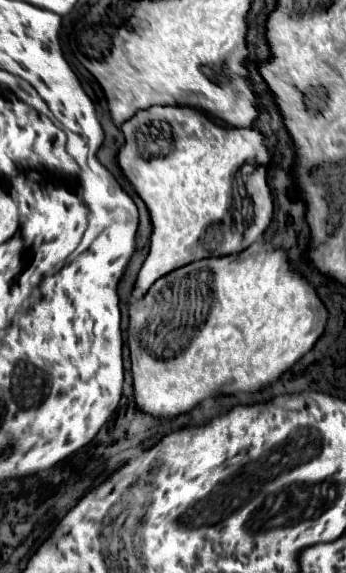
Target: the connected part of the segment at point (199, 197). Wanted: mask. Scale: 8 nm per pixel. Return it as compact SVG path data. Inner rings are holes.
M165 105L135 113L135 117L121 125L121 131L125 133L125 147L119 153L119 167L139 197L147 203L153 225L149 255L133 289L137 299L141 299L153 281L163 277L163 273L169 273L189 261L231 255L247 249L269 227L273 217L273 195L267 181L271 151L265 135L259 129L223 127L199 111L189 113L189 107Z

